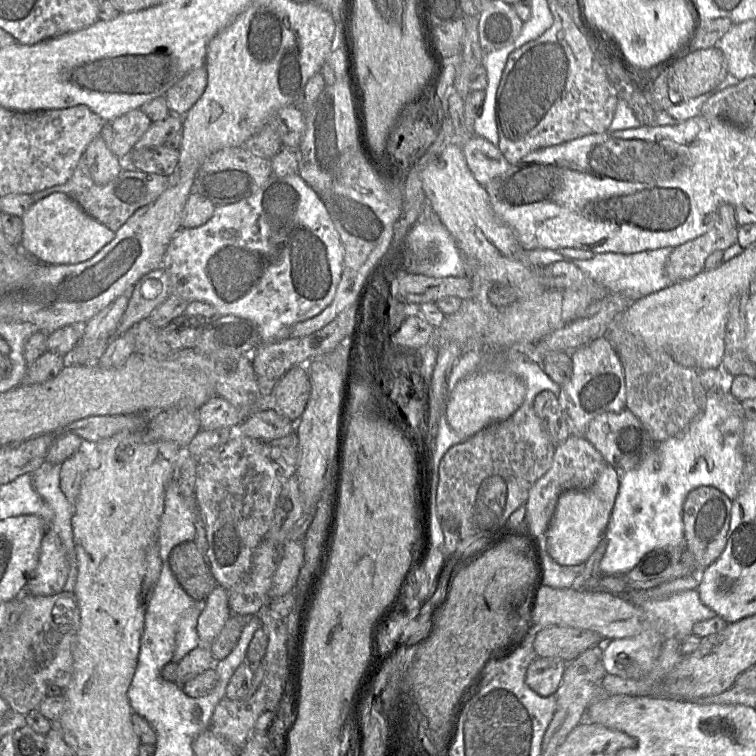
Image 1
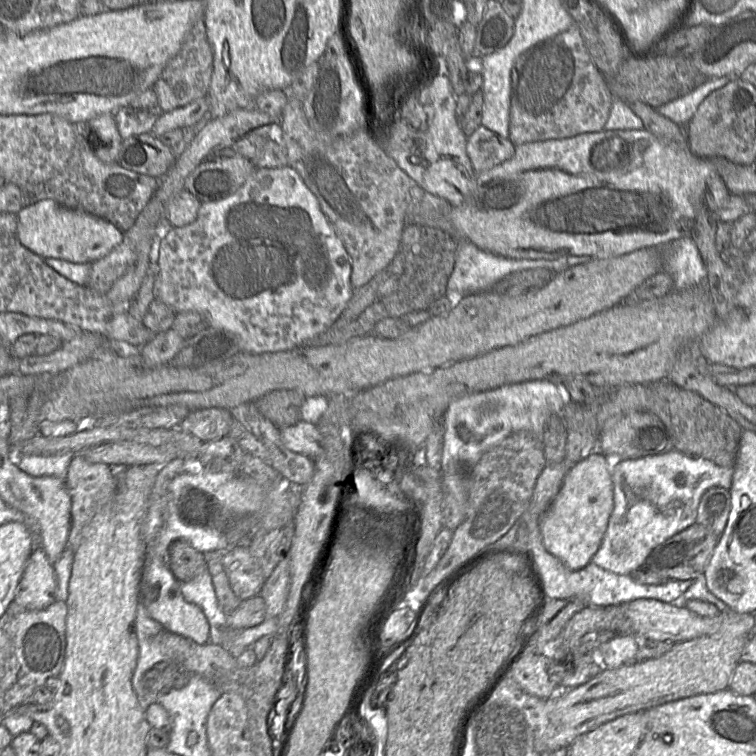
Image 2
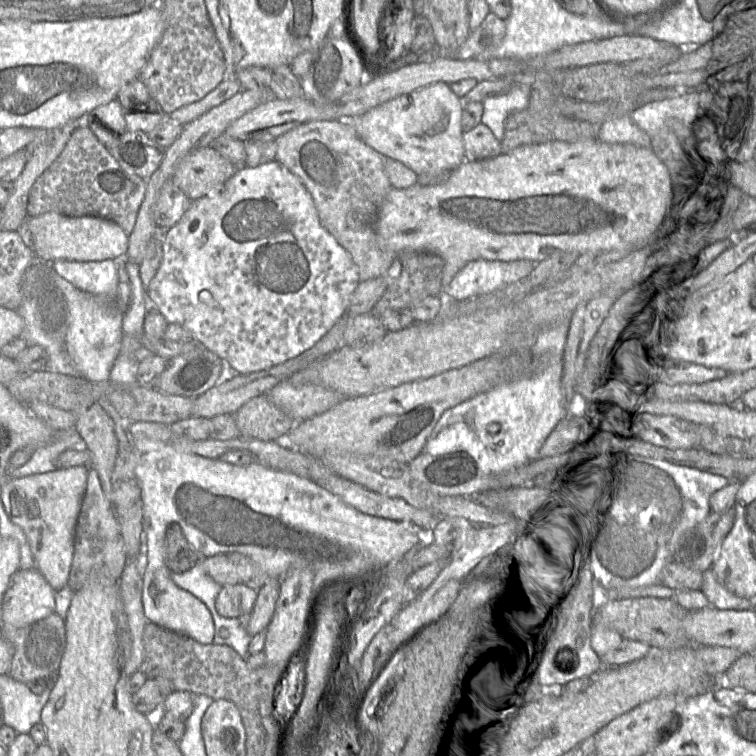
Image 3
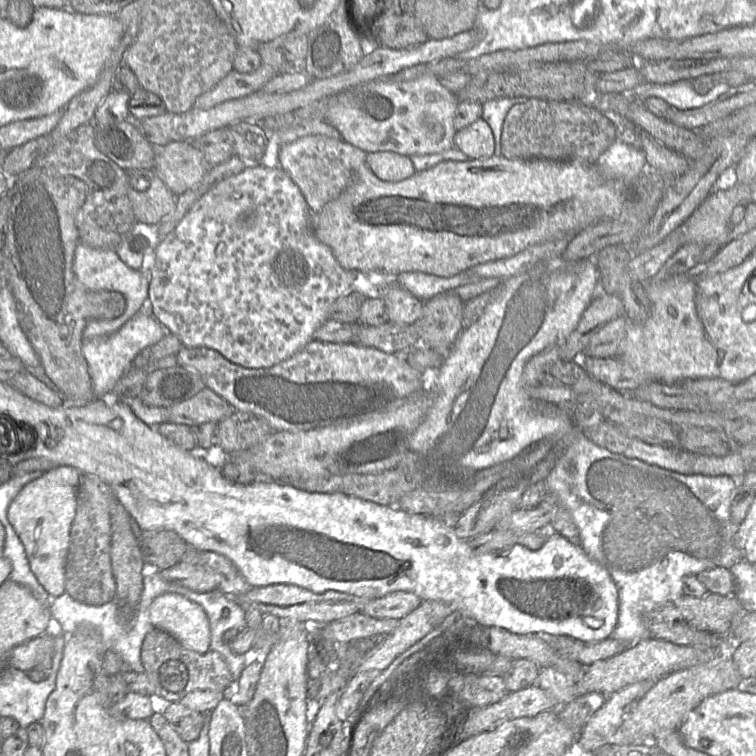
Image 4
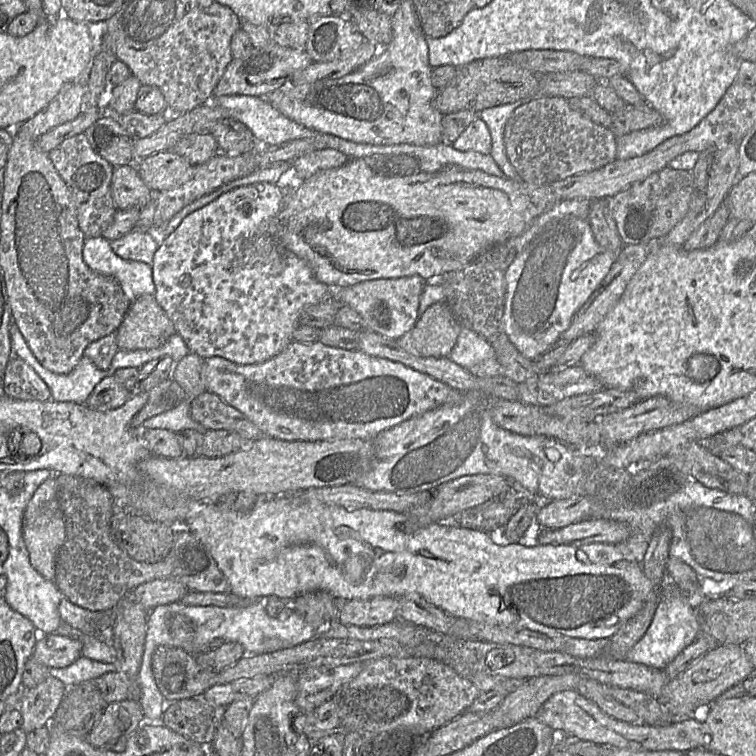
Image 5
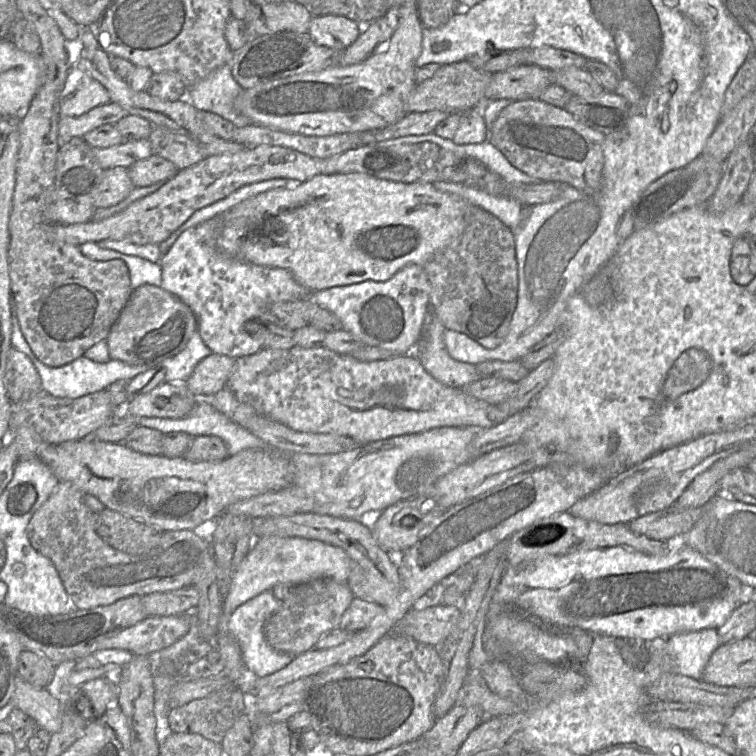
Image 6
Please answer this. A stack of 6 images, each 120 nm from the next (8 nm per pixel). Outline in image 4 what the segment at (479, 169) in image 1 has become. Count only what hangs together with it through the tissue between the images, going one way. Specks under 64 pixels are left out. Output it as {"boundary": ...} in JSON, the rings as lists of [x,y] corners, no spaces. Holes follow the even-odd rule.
{"boundary":[[[481,117],[456,132],[454,145],[471,160],[489,158],[494,155],[495,151],[492,130]]]}

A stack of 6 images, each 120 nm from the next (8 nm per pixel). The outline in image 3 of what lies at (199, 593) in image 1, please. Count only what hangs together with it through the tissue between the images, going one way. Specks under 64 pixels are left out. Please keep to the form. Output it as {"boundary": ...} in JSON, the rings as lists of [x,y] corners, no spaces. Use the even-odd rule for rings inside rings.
{"boundary":[[[172,524],[165,538],[165,562],[168,569],[174,573],[187,572],[201,559],[204,559],[202,554],[188,543],[179,525]]]}

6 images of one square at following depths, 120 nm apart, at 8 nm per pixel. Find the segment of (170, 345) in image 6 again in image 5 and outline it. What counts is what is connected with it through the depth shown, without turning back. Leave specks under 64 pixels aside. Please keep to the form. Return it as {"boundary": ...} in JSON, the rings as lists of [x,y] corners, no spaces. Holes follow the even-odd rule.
{"boundary":[[[154,295],[139,296],[130,306],[115,331],[118,349],[154,349],[176,334],[173,322]]]}

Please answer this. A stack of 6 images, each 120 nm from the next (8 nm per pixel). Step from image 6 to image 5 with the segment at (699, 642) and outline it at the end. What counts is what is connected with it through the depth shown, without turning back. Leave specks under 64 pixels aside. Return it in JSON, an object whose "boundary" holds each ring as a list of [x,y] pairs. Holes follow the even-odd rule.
{"boundary":[[[664,570],[660,595],[651,624],[623,660],[651,668],[665,669],[699,636],[700,627],[696,617],[696,610],[688,604],[684,593],[680,591],[667,570]]]}

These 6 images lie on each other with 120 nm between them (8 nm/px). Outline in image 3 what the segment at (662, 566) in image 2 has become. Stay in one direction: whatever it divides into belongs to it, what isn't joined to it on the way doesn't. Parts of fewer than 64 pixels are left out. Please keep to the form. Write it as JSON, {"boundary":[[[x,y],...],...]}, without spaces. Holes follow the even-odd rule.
{"boundary":[[[734,508],[710,513],[688,531],[676,546],[670,562],[705,572],[712,567],[719,547],[735,520]]]}

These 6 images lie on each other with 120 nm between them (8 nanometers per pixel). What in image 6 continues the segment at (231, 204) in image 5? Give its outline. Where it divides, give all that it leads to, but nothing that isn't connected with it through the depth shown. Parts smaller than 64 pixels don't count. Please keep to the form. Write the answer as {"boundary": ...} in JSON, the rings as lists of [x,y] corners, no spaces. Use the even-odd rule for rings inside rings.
{"boundary":[[[221,214],[185,230],[161,257],[161,287],[177,296],[192,309],[197,318],[197,332],[211,354],[241,358],[263,349],[261,344],[244,330],[247,321],[260,321],[262,313],[273,303],[303,300],[312,292],[300,285],[286,269],[255,265],[222,253],[217,246],[222,228],[223,215]]]}

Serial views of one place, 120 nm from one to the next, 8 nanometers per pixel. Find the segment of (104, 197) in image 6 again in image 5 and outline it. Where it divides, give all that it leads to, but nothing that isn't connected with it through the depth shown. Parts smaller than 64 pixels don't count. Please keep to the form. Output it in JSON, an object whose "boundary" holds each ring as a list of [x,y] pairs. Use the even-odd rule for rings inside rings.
{"boundary":[[[135,164],[114,167],[112,199],[117,209],[143,209],[152,199],[153,191],[142,180]]]}

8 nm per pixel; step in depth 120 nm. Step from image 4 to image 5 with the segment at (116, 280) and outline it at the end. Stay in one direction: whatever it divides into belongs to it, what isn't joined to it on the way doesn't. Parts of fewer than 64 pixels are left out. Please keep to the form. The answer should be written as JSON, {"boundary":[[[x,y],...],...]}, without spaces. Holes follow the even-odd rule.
{"boundary":[[[85,238],[82,257],[91,270],[116,279],[130,302],[144,294],[155,294],[152,266],[116,255],[106,238]]]}

